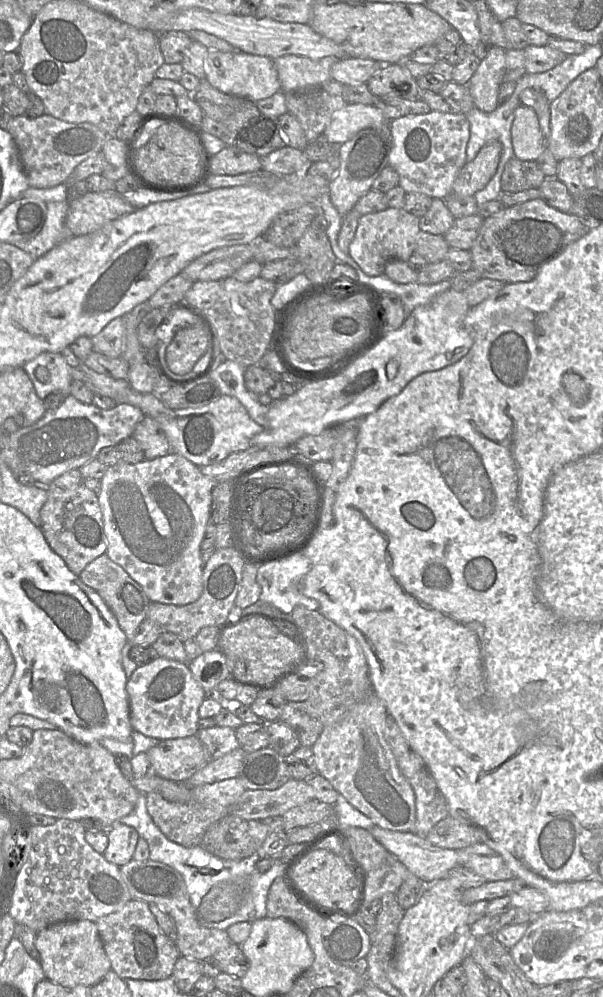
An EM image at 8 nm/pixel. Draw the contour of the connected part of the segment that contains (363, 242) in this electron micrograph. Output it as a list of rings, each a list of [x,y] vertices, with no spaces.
[[[388,207],[382,211],[364,214],[358,221],[354,239],[349,246],[349,254],[365,274],[379,276],[384,273],[388,261],[409,260],[415,252],[420,231],[420,218],[404,208]]]

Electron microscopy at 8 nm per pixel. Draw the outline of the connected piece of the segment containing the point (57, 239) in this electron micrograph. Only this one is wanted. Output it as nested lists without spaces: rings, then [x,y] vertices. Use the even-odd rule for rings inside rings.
[[[48,202],[43,227],[31,239],[13,243],[14,246],[37,259],[60,243],[64,237],[64,222],[69,202]]]

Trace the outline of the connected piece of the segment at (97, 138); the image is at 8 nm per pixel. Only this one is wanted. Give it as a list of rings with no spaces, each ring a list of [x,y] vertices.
[[[49,114],[15,116],[9,123],[8,132],[14,139],[29,186],[39,189],[65,183],[78,164],[101,153],[107,138],[113,136],[92,123],[71,123]]]

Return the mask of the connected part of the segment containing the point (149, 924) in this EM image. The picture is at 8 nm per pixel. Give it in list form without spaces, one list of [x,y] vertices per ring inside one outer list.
[[[132,898],[122,908],[95,923],[111,969],[120,978],[153,981],[171,977],[180,952],[173,938],[162,932],[148,903]]]

